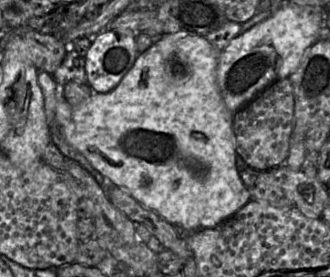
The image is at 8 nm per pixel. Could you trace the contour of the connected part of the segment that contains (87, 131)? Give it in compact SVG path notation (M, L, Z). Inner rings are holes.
M180 31L173 34L162 35L154 38L154 43L146 51L139 53L133 66L122 78L119 84L107 93L92 92L91 96L79 105L70 105L64 97L64 86L60 86L54 80L52 74L40 71L38 83L42 89L45 100L45 116L55 120L64 135L67 143L81 153L98 171L104 179L116 187L126 191L144 207L156 212L174 226L187 231L194 232L202 228L213 228L234 215L239 209L250 201L250 192L243 183L237 167L237 146L233 130L233 114L226 107L217 83L217 66L220 56L218 51L204 36L195 33ZM177 61L182 65L182 72L174 72L171 64Z

